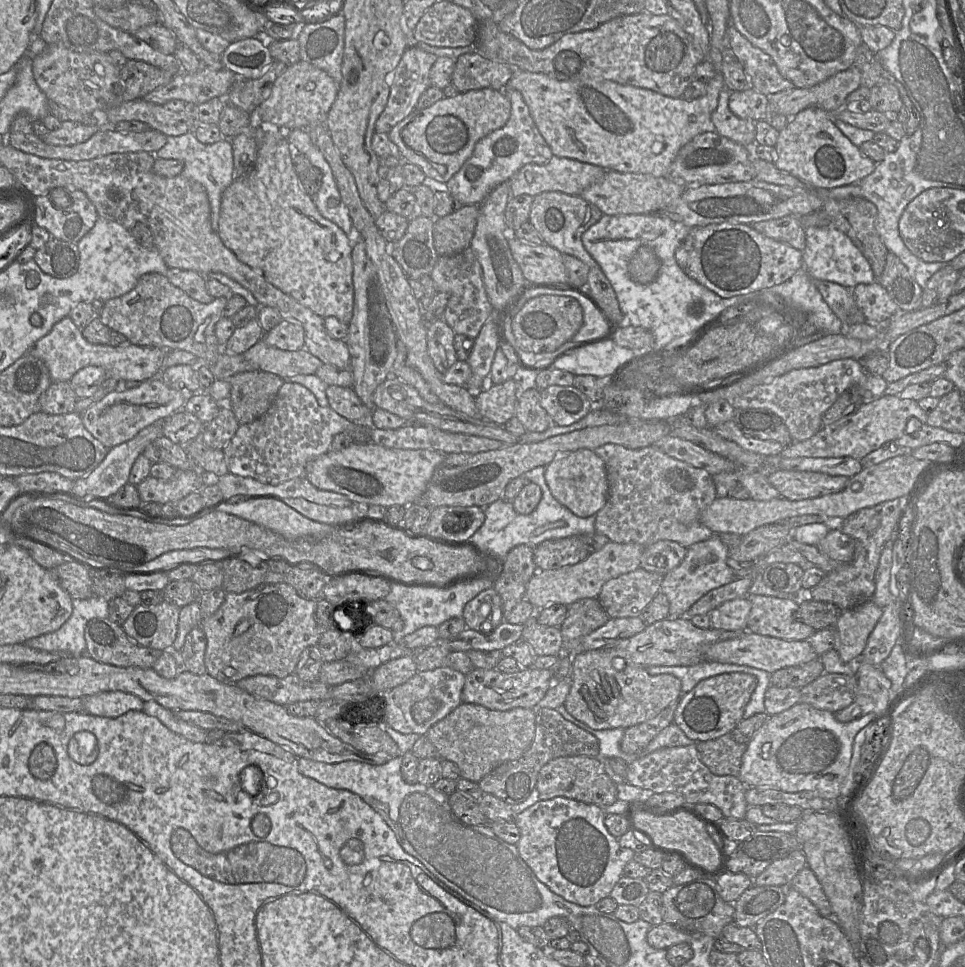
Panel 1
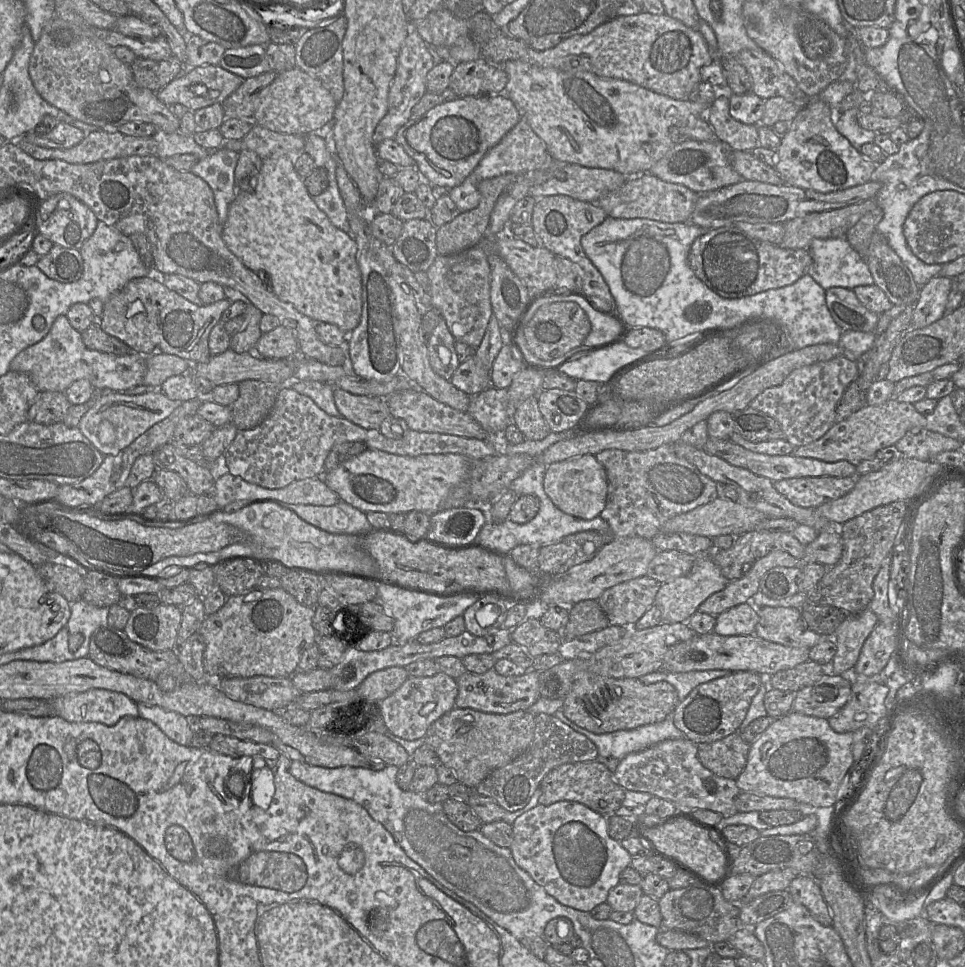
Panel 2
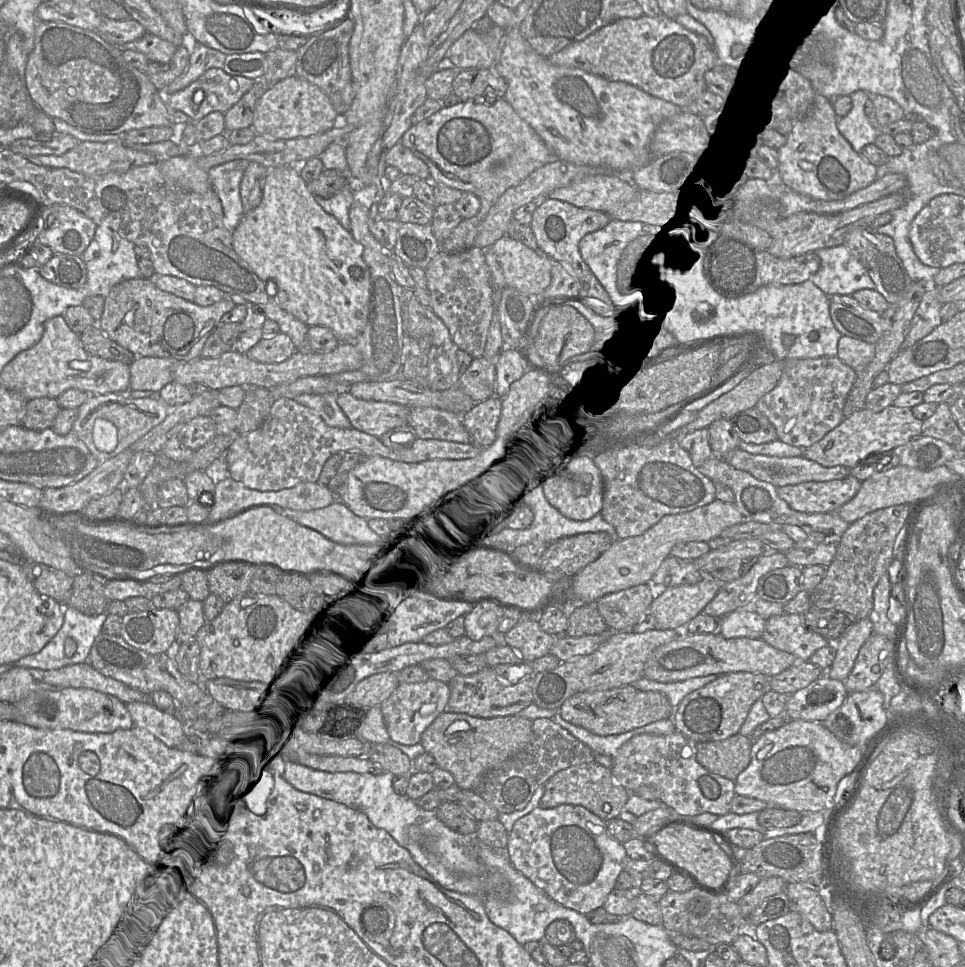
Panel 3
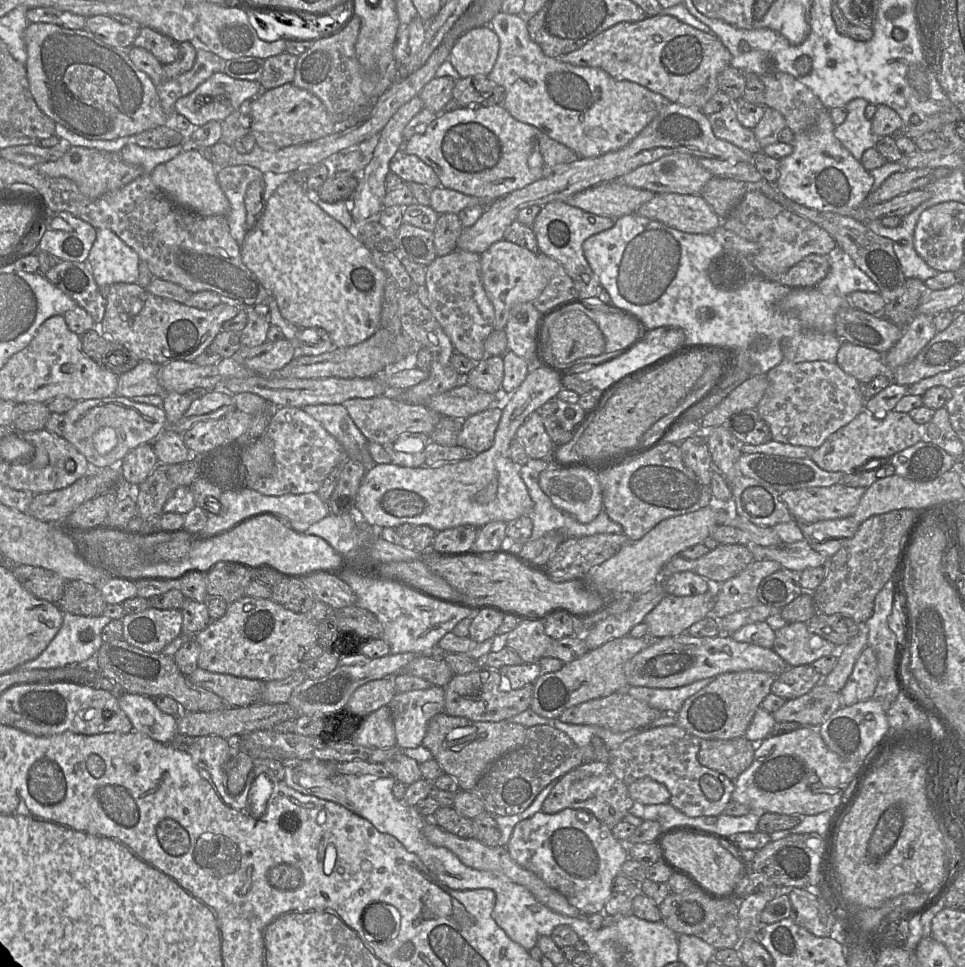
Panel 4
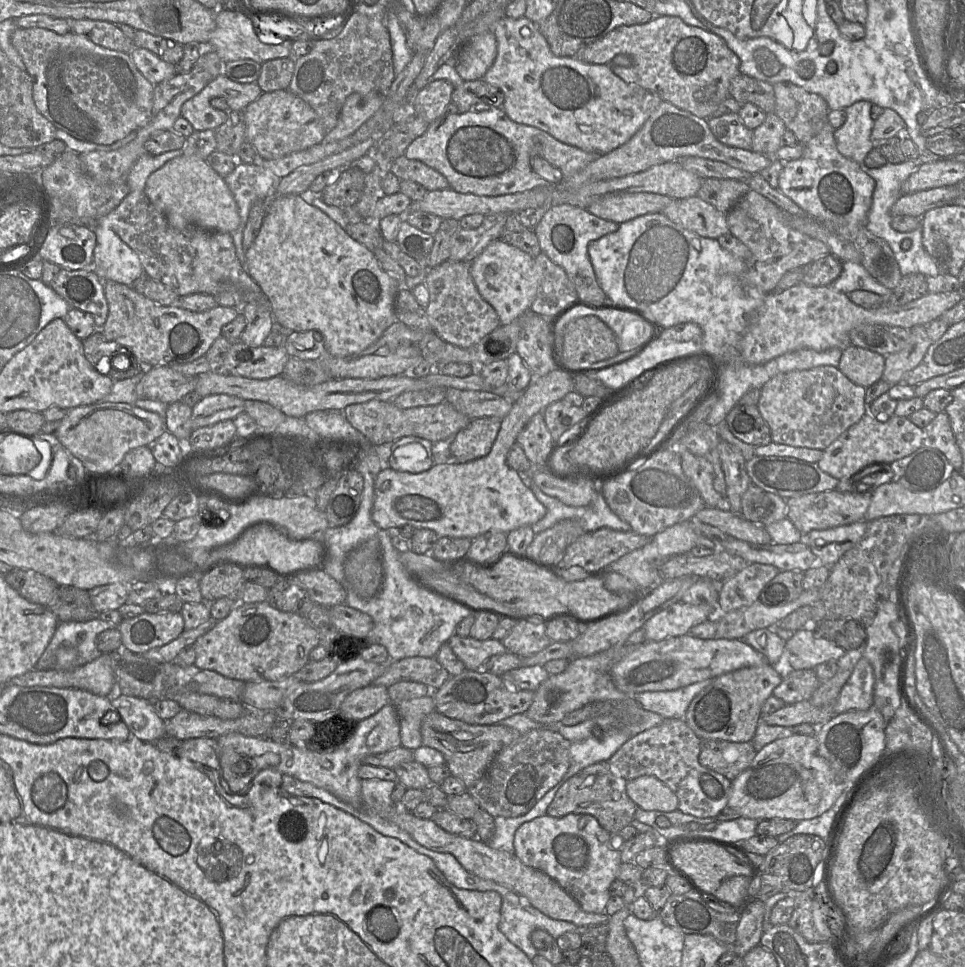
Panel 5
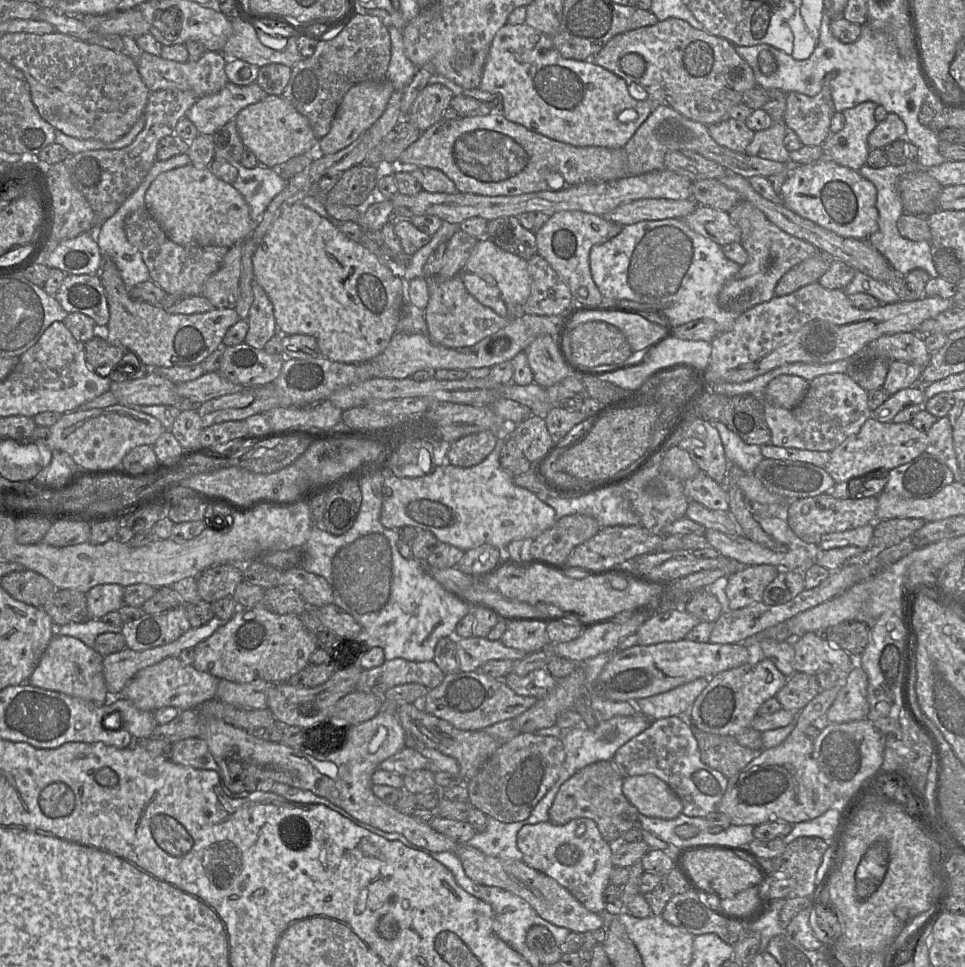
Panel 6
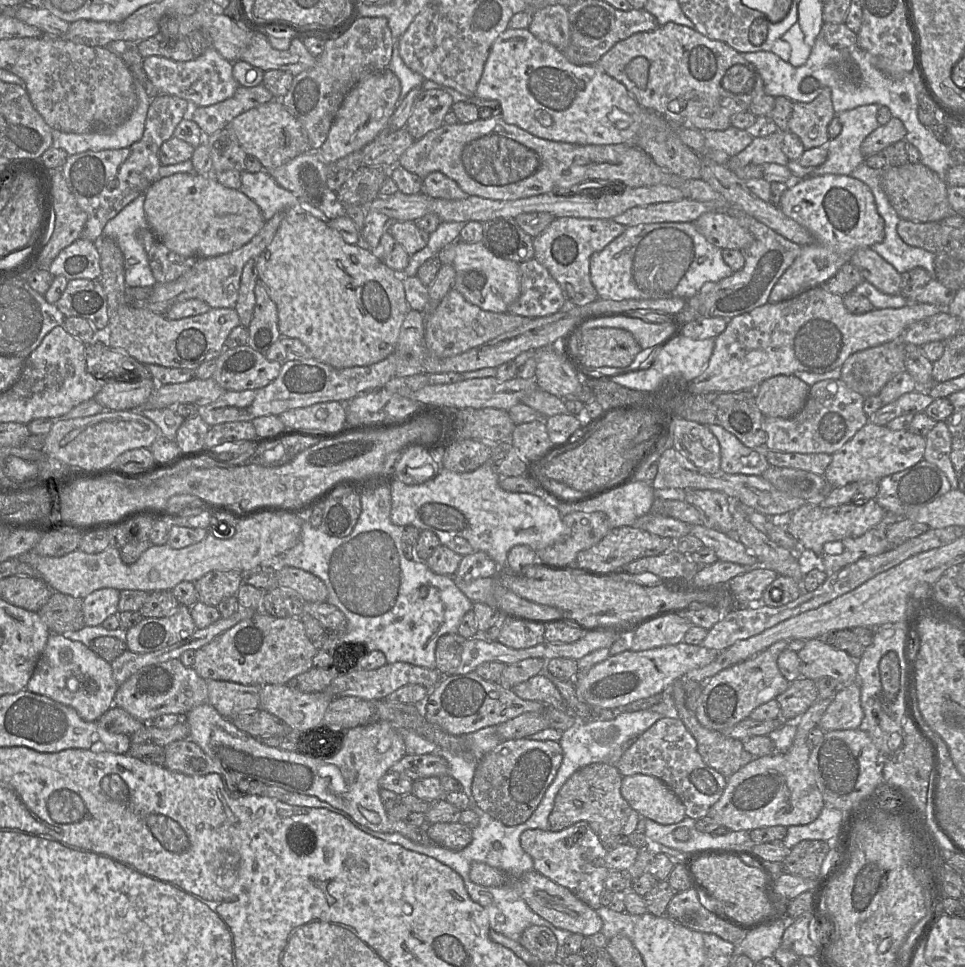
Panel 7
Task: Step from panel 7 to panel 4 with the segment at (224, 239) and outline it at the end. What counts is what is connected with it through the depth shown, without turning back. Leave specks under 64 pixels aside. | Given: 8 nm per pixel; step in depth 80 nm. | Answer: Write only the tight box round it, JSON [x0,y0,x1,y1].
[150,150,230,217]

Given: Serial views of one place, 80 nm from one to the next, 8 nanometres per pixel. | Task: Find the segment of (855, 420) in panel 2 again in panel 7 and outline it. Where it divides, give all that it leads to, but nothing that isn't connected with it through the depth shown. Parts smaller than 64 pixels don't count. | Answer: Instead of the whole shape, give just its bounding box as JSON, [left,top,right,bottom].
[824,421,925,488]

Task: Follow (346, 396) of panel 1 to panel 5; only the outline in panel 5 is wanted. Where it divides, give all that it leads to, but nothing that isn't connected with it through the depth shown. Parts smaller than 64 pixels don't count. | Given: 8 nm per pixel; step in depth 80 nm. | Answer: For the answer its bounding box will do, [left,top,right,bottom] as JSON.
[344,400,471,446]

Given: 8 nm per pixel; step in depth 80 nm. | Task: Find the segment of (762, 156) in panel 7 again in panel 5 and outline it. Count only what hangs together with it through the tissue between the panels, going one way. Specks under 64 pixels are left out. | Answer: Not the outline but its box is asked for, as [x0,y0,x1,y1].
[751,113,786,159]

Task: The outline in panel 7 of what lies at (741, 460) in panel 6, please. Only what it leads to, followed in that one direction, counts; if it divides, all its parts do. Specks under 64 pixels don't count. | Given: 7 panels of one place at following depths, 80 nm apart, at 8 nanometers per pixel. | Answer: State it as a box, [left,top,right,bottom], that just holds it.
[708,424,770,476]

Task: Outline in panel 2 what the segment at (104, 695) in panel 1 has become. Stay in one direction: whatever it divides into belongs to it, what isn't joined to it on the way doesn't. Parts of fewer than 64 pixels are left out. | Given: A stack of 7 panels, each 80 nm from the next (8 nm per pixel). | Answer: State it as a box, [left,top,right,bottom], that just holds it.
[51,689,138,725]

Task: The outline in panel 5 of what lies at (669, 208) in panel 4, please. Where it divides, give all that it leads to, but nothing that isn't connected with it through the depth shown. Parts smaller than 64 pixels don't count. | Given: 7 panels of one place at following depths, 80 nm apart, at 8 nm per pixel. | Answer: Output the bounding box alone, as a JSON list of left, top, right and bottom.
[662,195,729,239]

